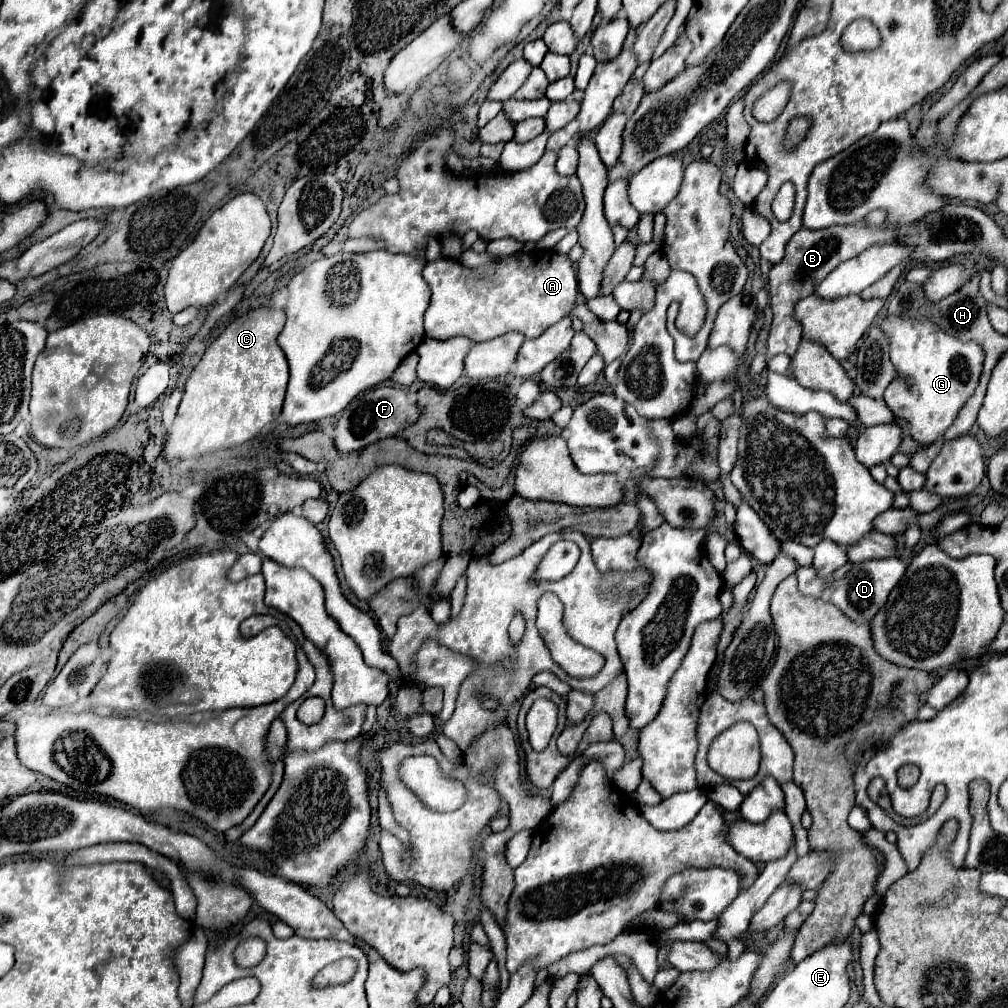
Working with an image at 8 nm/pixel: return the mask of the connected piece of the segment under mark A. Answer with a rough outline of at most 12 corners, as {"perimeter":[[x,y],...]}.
{"perimeter":[[520,251],[424,267],[426,335],[528,339],[570,315],[574,263]]}

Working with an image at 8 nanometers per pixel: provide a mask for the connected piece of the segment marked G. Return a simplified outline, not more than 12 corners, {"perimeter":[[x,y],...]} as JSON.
{"perimeter":[[886,317],[883,394],[930,445],[974,393],[982,349],[928,319]]}

